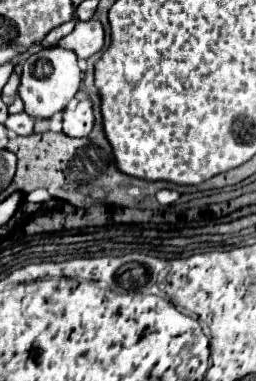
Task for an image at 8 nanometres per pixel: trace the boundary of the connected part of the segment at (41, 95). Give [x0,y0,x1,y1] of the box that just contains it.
[18,46,82,118]

